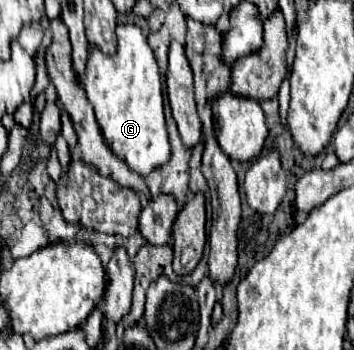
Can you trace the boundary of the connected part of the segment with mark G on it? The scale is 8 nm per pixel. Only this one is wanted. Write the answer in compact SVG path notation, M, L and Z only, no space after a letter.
M119 24L117 26L117 52L113 56L105 56L99 48L89 50L87 70L83 74L83 88L87 92L89 102L95 108L97 124L101 128L101 134L105 136L105 142L109 144L111 152L115 156L121 156L133 172L147 176L153 168L159 168L171 160L171 144L167 138L167 126L163 116L163 84L157 68L157 60L153 56L153 50L147 44L147 38L141 34L139 26L135 24Z

